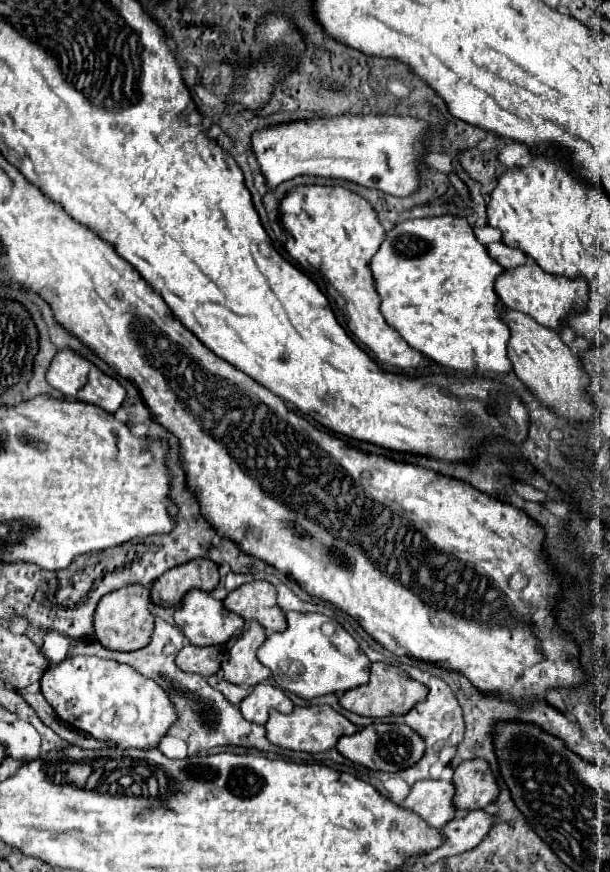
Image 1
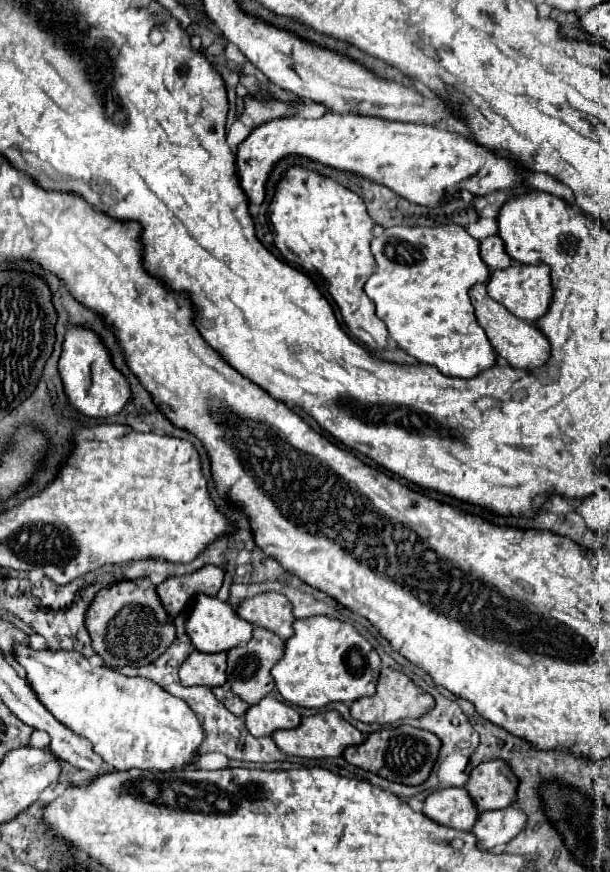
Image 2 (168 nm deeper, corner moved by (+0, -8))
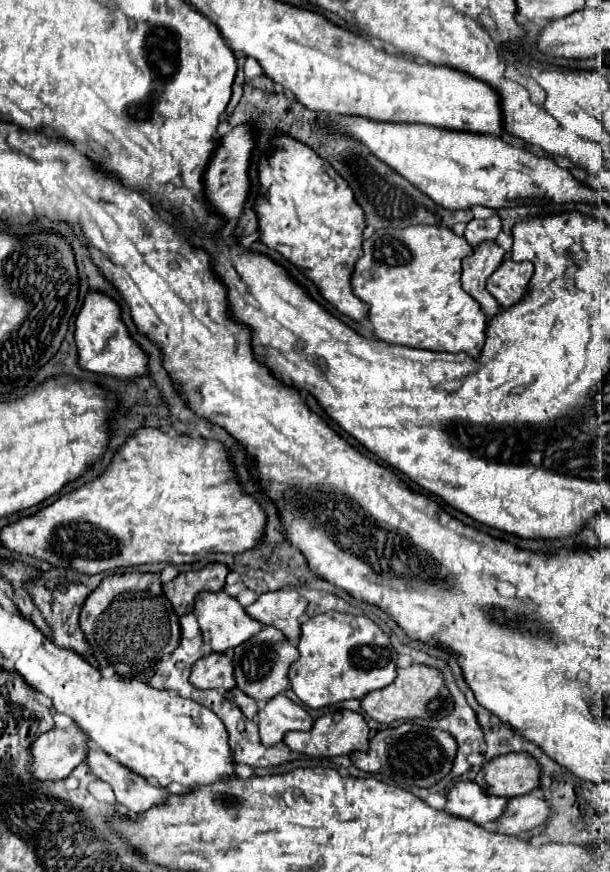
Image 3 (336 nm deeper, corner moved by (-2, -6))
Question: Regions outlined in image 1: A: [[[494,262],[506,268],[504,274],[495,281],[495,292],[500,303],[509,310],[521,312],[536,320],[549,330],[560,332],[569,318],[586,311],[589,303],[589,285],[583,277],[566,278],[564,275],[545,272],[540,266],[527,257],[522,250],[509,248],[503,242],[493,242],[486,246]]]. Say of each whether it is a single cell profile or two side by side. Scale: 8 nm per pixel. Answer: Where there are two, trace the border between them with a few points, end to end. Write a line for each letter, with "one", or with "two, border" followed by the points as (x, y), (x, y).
A: two, border (530, 260), (523, 265), (506, 269)

